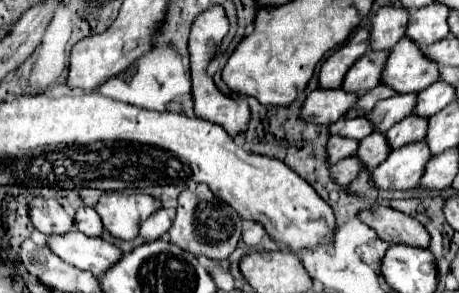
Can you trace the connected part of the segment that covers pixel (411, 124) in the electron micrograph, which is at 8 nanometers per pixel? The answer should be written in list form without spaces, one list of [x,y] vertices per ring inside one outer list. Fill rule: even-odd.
[[[410,114],[406,116],[402,122],[398,122],[396,126],[392,126],[388,132],[386,132],[386,138],[388,138],[388,144],[390,148],[400,148],[404,144],[410,144],[410,142],[418,142],[422,138],[426,138],[426,130],[428,130],[428,120],[426,116],[418,116],[418,114]]]

